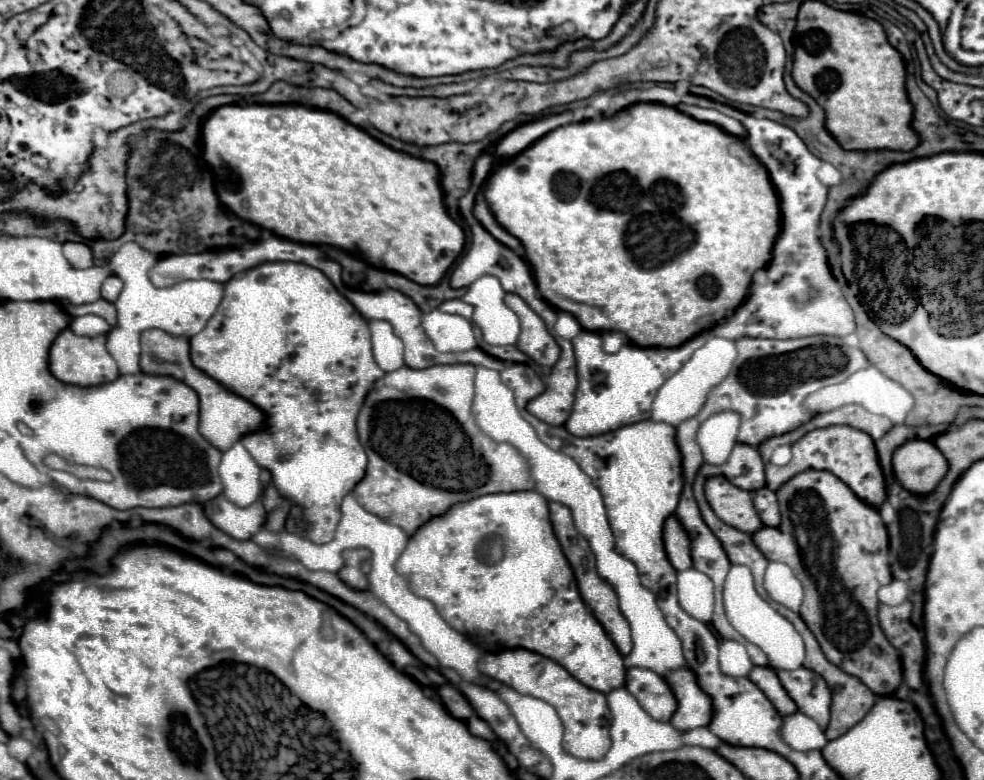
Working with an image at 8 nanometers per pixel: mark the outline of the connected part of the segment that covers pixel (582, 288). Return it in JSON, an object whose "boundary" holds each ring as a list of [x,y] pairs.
{"boundary":[[[637,103],[609,119],[597,117],[597,121],[591,119],[557,127],[519,153],[513,161],[499,165],[487,181],[485,199],[501,227],[505,227],[525,247],[525,257],[533,267],[537,289],[547,303],[571,313],[587,331],[619,331],[639,347],[679,347],[701,329],[711,329],[713,323],[727,315],[727,311],[737,309],[747,297],[753,273],[771,261],[781,217],[779,199],[767,169],[751,155],[749,147],[745,147],[741,139],[725,133],[717,125],[695,121],[693,117],[661,103]]]}

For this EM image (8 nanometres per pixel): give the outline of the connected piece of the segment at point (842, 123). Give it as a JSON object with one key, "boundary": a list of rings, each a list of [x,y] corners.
{"boundary":[[[805,1],[799,7],[797,27],[793,39],[795,55],[793,55],[793,81],[799,89],[809,93],[823,109],[825,109],[825,125],[829,133],[837,139],[837,143],[847,151],[911,151],[919,145],[919,135],[911,127],[913,107],[907,99],[905,89],[905,67],[901,53],[893,49],[887,41],[883,27],[857,13],[837,11],[821,1]]]}

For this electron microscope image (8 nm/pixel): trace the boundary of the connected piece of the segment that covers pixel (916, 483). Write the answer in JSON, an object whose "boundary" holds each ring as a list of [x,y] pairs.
{"boundary":[[[909,439],[893,453],[897,481],[915,495],[929,495],[947,475],[947,459],[933,441]]]}

